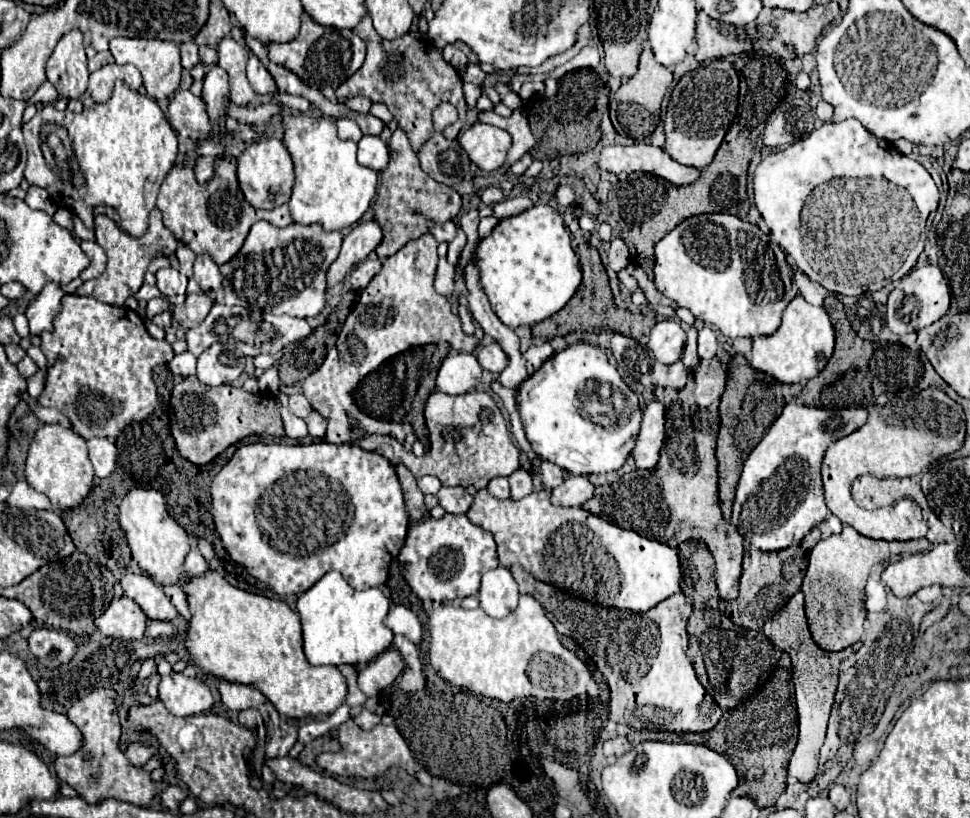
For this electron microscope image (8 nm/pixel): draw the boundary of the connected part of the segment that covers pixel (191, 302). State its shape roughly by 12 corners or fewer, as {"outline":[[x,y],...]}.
{"outline":[[189,294],[173,318],[189,330],[205,320],[213,300]]}

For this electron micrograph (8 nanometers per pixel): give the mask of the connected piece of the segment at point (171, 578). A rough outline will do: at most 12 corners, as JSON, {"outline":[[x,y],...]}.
{"outline":[[129,490],[119,506],[133,558],[175,584],[189,552],[165,494]]}

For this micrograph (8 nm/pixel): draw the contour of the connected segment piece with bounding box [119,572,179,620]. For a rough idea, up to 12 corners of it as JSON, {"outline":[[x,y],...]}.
{"outline":[[141,572],[121,576],[125,596],[151,620],[179,614],[161,588]]}

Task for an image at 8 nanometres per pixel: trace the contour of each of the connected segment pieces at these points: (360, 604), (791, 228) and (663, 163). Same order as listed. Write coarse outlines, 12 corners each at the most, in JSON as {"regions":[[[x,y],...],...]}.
{"regions":[[[327,572],[297,600],[305,658],[365,666],[393,644],[379,588]],[[859,120],[763,158],[755,204],[829,292],[881,290],[939,190]],[[651,144],[607,146],[599,168],[649,172],[671,184],[691,184],[699,168],[675,162]]]}

